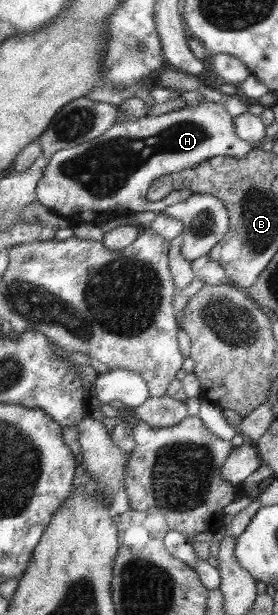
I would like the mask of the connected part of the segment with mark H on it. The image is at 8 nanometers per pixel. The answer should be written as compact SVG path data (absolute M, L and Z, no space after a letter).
M200 101L196 107L184 106L158 116L144 115L140 119L124 119L112 124L103 135L53 153L46 162L41 178L35 187L35 199L54 214L62 217L74 215L78 223L101 225L111 215L124 215L130 212L153 211L160 213L165 207L183 201L192 192L189 189L170 191L156 201L148 201L146 195L152 181L164 174L184 169L194 169L214 156L232 157L242 160L251 151L250 144L242 141L233 126L233 117L228 115L222 103Z

